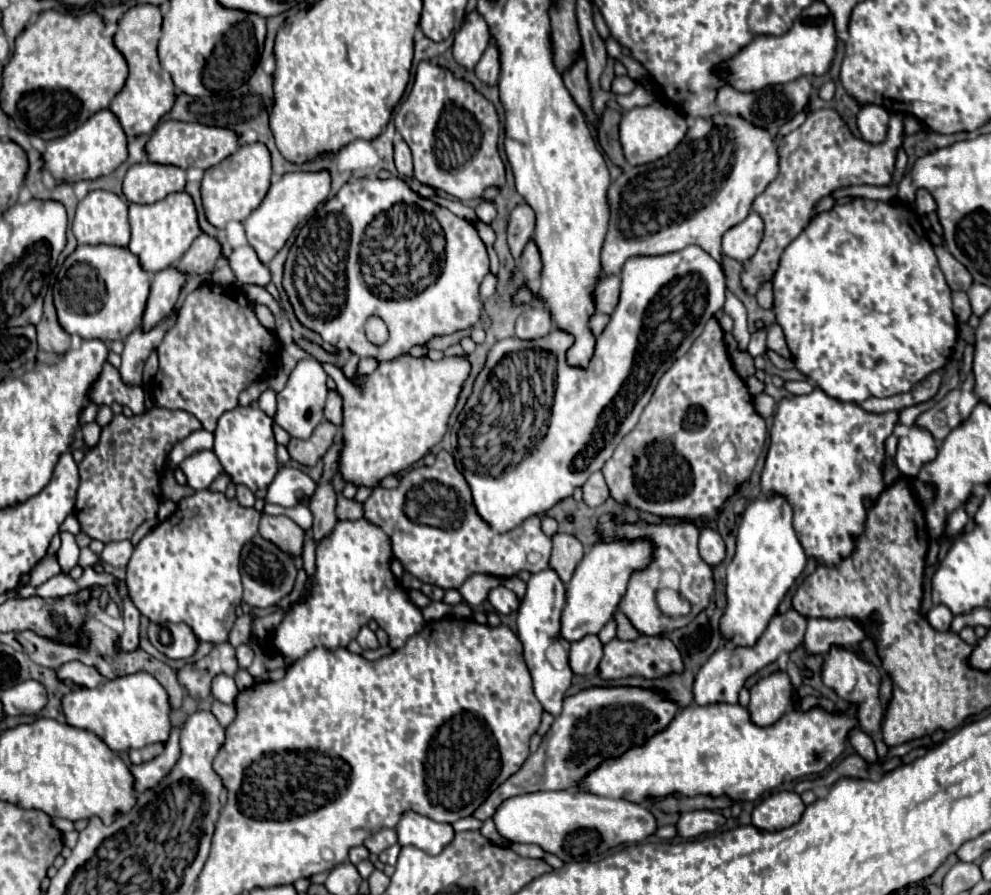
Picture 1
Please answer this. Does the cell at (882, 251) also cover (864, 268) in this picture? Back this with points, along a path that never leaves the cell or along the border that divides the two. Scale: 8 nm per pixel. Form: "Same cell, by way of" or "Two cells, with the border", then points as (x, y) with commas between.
Same cell, by way of (871, 259)

